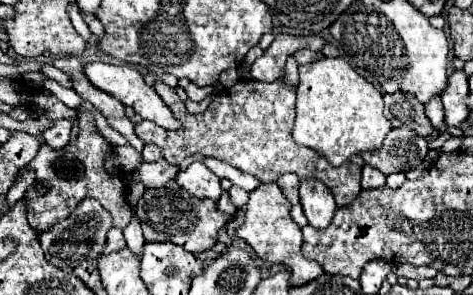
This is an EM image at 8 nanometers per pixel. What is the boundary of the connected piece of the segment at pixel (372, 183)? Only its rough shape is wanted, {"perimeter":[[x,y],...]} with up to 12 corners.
{"perimeter":[[365,165],[361,187],[375,189],[385,185],[381,171]]}

